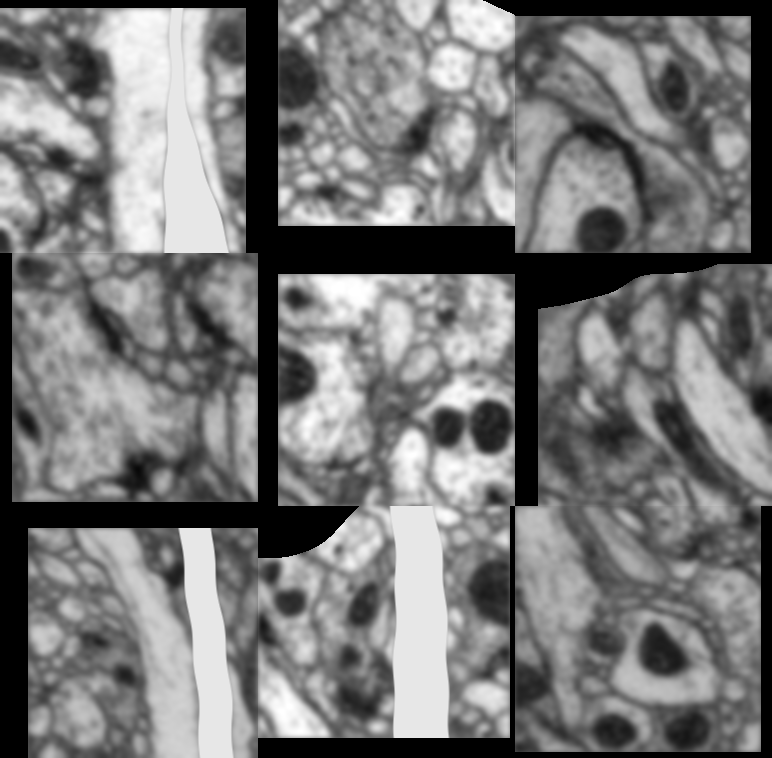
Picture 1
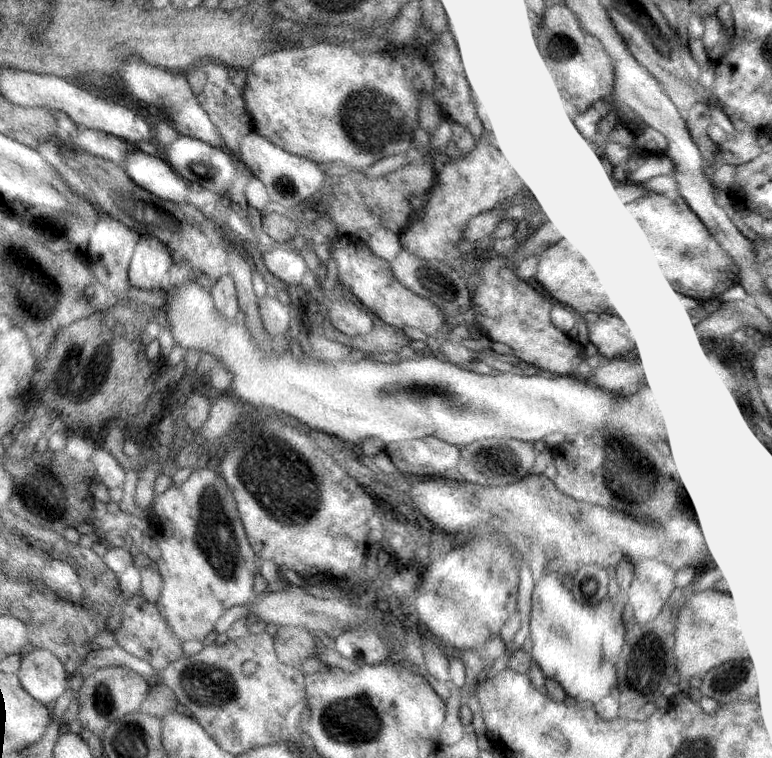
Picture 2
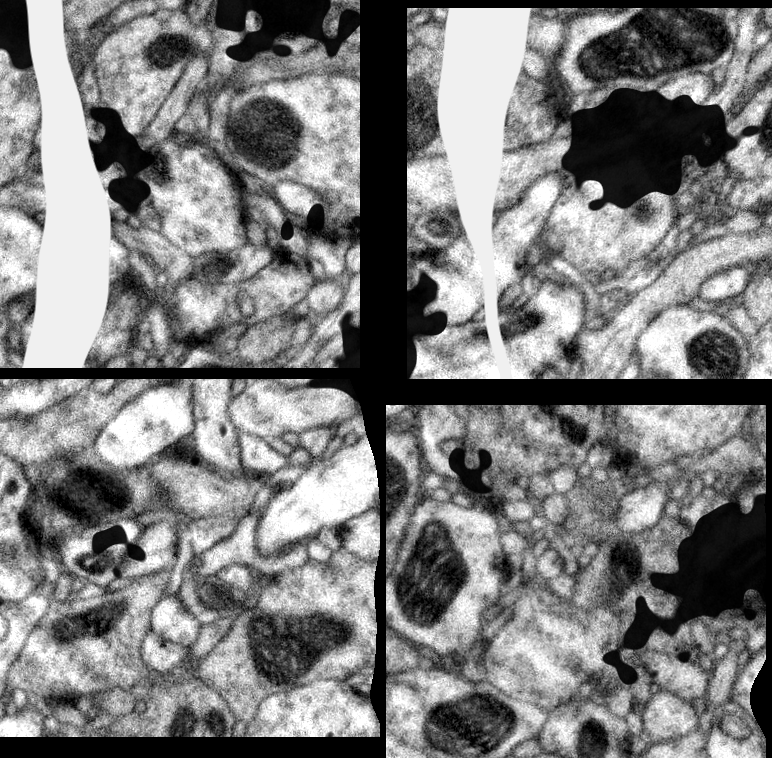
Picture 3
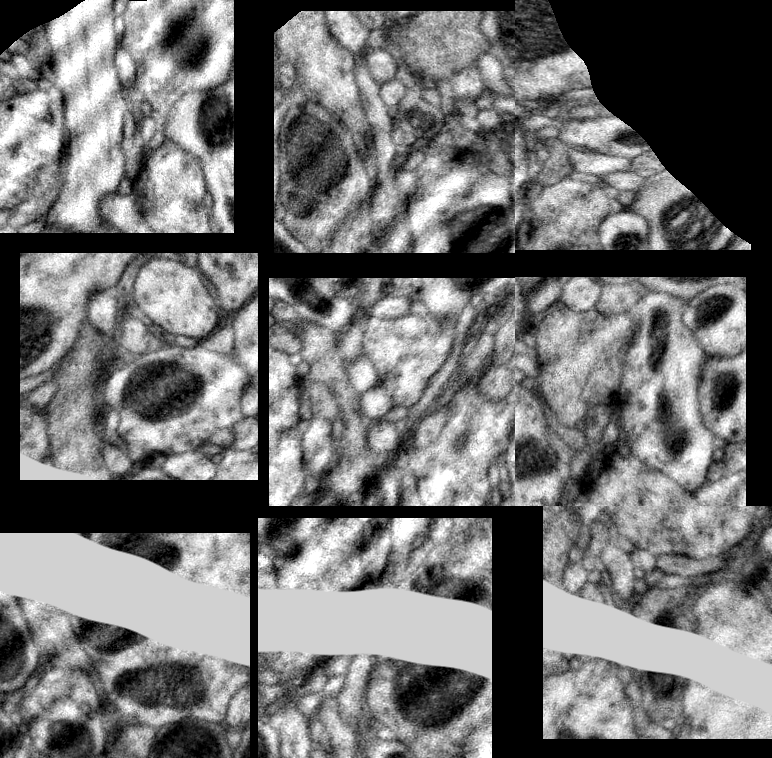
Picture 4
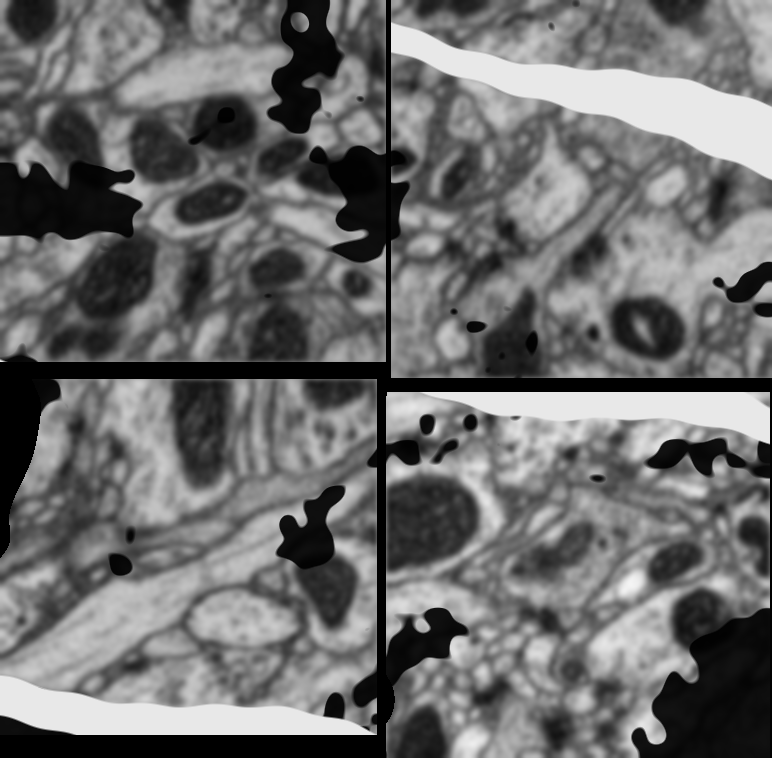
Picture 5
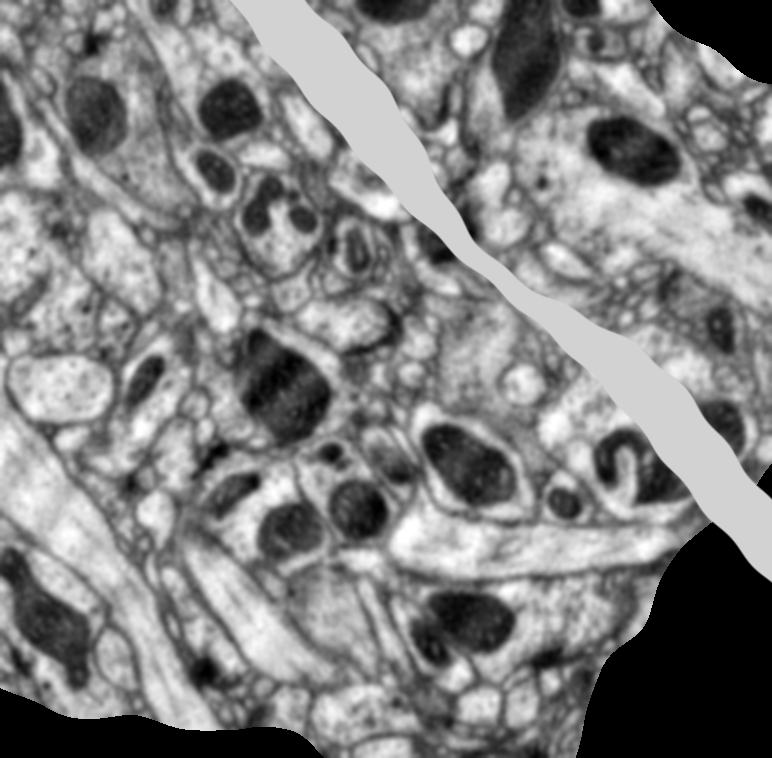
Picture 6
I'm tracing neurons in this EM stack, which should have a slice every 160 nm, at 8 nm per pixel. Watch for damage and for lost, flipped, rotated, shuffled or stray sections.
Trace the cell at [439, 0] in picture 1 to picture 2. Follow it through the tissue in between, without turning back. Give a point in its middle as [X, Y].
[0, 636]

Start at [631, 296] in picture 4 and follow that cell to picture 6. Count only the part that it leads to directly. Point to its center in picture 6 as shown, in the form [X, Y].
[489, 7]

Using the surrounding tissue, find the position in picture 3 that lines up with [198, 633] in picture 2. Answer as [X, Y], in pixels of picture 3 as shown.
[472, 670]

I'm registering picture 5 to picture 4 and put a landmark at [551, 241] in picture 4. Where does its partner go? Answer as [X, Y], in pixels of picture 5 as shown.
[406, 313]

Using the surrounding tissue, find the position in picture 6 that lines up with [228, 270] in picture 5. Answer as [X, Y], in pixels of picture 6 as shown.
[417, 448]

